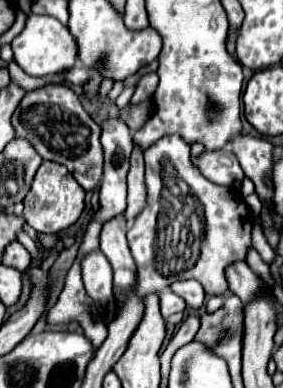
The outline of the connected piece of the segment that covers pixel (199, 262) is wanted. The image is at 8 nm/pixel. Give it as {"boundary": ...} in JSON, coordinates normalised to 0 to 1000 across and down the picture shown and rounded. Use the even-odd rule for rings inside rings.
{"boundary":[[[636,351],[565,356],[509,392],[509,418],[523,531],[452,593],[452,629],[488,696],[473,763],[516,763],[537,753],[558,758],[608,727],[657,716],[700,722],[728,758],[792,758],[806,747],[799,691],[827,675],[869,670],[869,655],[890,639],[890,546],[876,546],[876,531],[841,495],[806,479],[770,479],[707,448],[671,407],[671,376]]]}

